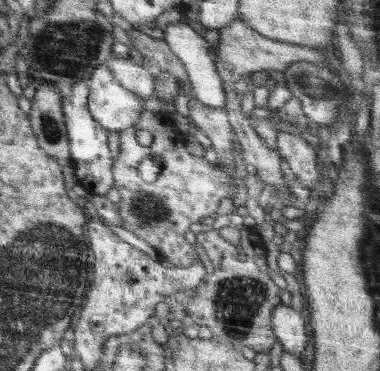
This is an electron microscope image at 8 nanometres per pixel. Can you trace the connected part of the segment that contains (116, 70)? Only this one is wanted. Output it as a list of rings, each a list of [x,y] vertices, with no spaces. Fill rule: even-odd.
[[[113,58],[110,70],[113,76],[123,85],[123,88],[148,98],[155,93],[155,76],[153,69],[146,69],[143,63],[133,58]]]

